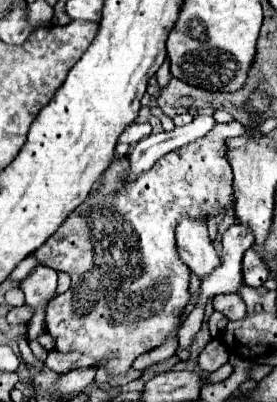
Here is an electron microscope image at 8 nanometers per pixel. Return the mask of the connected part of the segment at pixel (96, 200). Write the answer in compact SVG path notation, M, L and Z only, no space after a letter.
M238 120L218 124L206 138L202 138L202 142L192 142L182 150L166 154L166 158L158 160L142 178L130 178L126 182L122 182L122 176L128 170L128 160L114 158L102 176L104 186L94 190L46 240L46 244L34 252L40 264L72 276L70 288L56 296L46 310L46 328L54 338L54 348L58 348L58 352L78 352L82 356L98 358L98 366L102 366L110 376L116 376L126 374L140 354L160 348L170 334L180 330L184 322L184 314L180 312L190 304L190 268L178 258L174 228L178 218L184 214L204 214L207 221L208 216L230 206L232 166L226 158L228 148L222 140L228 136L240 136L238 132L246 132L246 128L248 126Z

